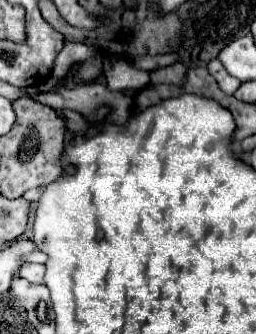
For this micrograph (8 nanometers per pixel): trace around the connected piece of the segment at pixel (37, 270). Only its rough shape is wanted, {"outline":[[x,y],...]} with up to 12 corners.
{"outline":[[23,264],[19,276],[43,284],[43,264]]}

